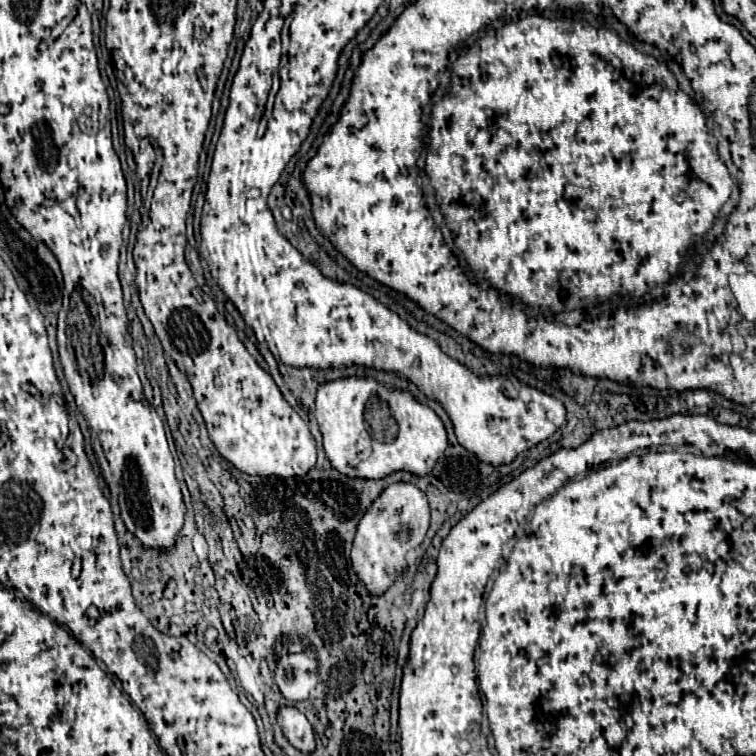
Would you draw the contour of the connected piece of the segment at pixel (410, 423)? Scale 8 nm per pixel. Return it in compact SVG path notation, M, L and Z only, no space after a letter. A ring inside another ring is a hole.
M349 377L323 383L317 389L315 403L315 417L323 435L325 455L333 469L347 477L383 479L395 471L409 471L413 475L425 477L447 449L445 427L433 409L417 403L409 393L387 389L373 379ZM385 403L389 405L391 413ZM387 429L393 429L393 437L397 437L391 443L381 443L387 441Z

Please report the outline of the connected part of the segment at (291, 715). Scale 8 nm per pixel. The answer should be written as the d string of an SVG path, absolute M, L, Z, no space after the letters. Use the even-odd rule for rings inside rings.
M281 707L277 713L277 723L283 729L283 735L289 739L289 743L305 753L311 753L315 749L315 735L313 727L307 721L307 717L295 709L295 707Z

